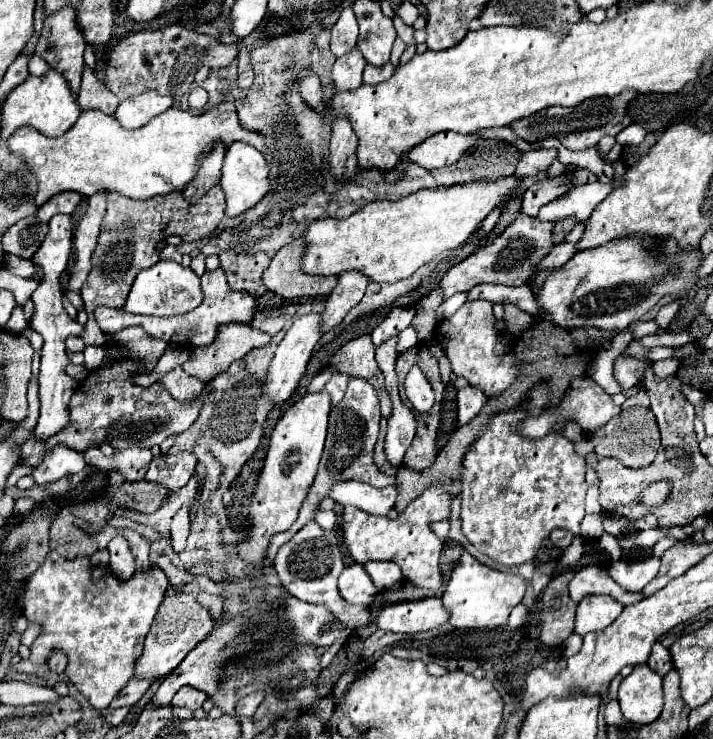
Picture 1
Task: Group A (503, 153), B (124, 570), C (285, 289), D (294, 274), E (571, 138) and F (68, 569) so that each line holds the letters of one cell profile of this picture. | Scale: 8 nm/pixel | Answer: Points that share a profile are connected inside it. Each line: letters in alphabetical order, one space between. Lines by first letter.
A
B
C D
E
F

